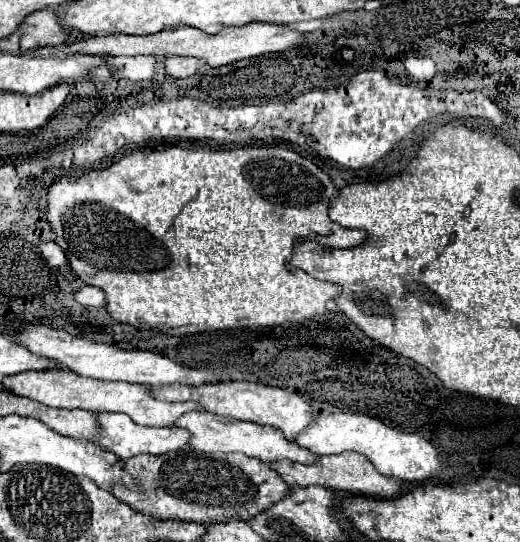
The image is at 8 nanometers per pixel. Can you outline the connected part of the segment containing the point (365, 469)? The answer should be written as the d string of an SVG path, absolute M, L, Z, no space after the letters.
M343 452L335 456L321 456L315 464L297 464L289 460L273 462L269 464L271 470L275 470L285 484L289 486L309 486L309 484L319 484L329 490L345 490L351 494L363 494L363 496L373 496L373 498L391 498L401 492L401 482L395 478L381 476L375 466L363 458L363 454L355 452Z

